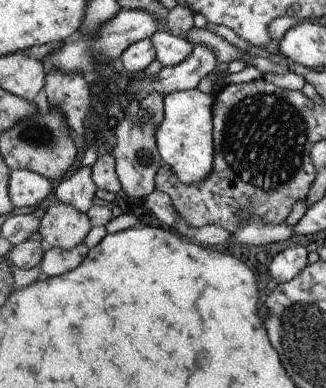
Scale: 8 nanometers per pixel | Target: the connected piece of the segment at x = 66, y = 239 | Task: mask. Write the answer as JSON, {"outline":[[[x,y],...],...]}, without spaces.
{"outline":[[[50,199],[45,204],[45,215],[40,217],[39,233],[44,244],[59,249],[75,249],[81,245],[93,227],[86,213],[74,206]]]}

